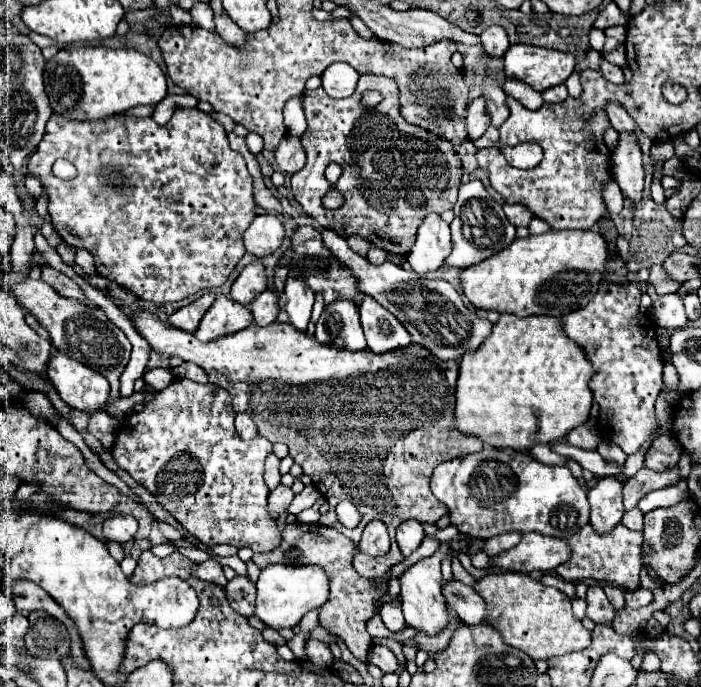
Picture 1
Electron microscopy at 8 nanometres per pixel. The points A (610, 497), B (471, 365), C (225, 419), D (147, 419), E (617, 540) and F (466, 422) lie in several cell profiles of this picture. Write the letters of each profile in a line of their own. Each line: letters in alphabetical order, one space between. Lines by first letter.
A
B F
C D
E

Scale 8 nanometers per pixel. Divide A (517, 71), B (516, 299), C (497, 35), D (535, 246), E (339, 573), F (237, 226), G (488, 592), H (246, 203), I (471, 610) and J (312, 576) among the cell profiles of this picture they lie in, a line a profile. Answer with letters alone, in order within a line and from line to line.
A
B D
C
E
F H
G
I
J

